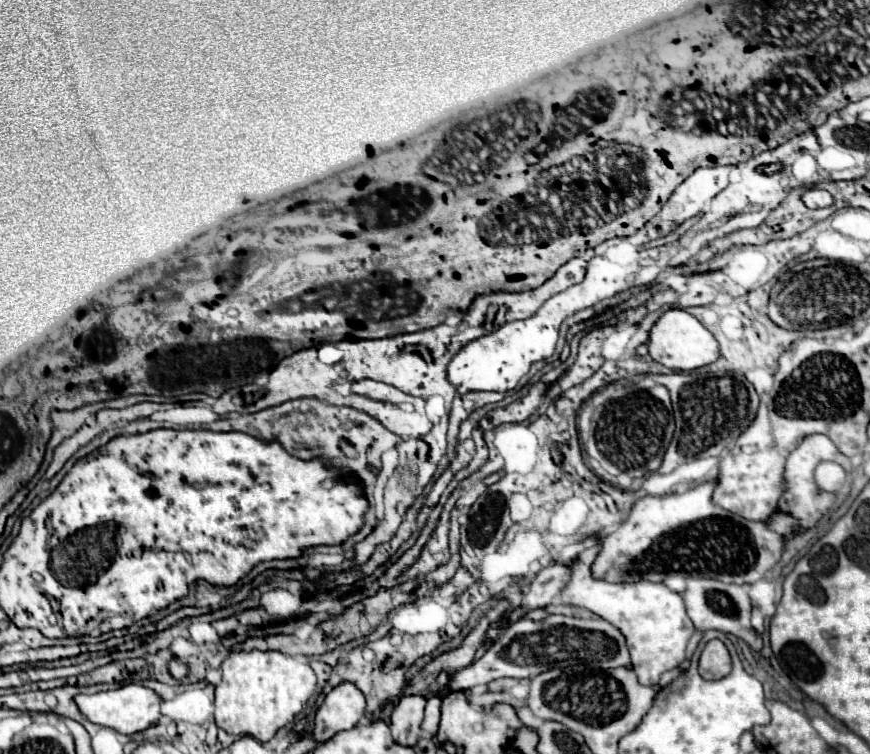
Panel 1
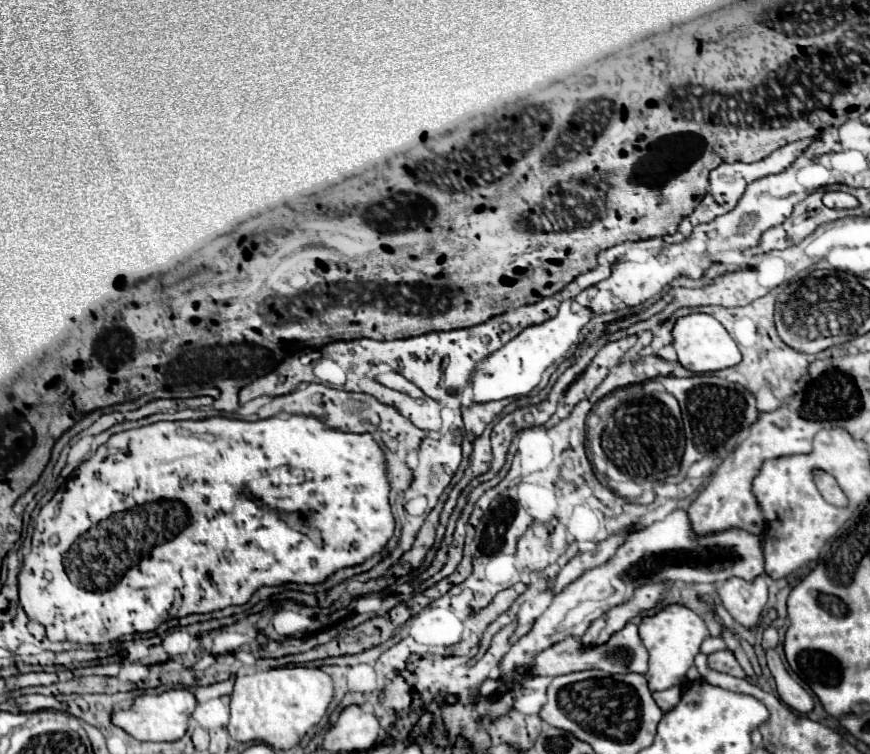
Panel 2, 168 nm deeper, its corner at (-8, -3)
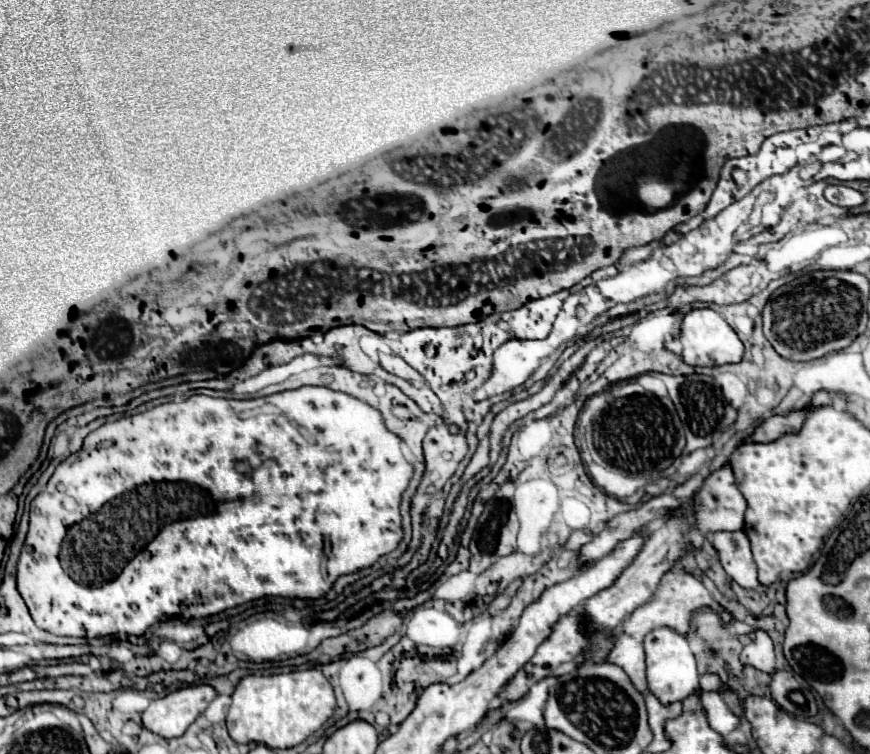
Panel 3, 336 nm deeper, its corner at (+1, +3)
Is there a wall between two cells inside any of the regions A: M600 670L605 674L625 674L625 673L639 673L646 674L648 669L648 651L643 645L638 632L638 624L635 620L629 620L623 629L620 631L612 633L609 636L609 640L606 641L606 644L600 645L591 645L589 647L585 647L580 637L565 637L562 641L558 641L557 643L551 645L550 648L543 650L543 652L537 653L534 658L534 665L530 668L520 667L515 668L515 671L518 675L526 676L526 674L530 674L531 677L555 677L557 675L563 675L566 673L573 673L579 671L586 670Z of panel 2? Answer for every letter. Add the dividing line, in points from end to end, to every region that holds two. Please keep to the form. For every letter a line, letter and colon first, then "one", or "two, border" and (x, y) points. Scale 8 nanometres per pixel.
A: one

